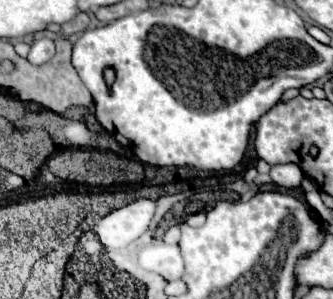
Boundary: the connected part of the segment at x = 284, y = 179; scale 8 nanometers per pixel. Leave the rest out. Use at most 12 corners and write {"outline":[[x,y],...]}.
{"outline":[[294,162],[274,164],[270,178],[282,188],[298,188],[302,170]]}

